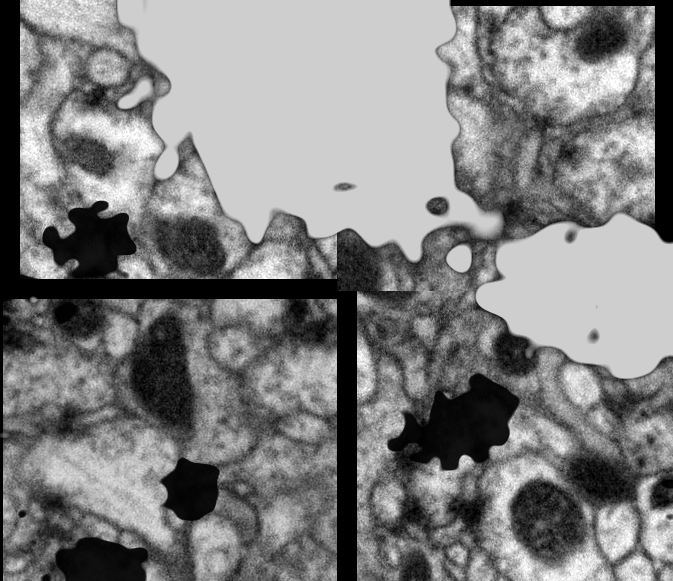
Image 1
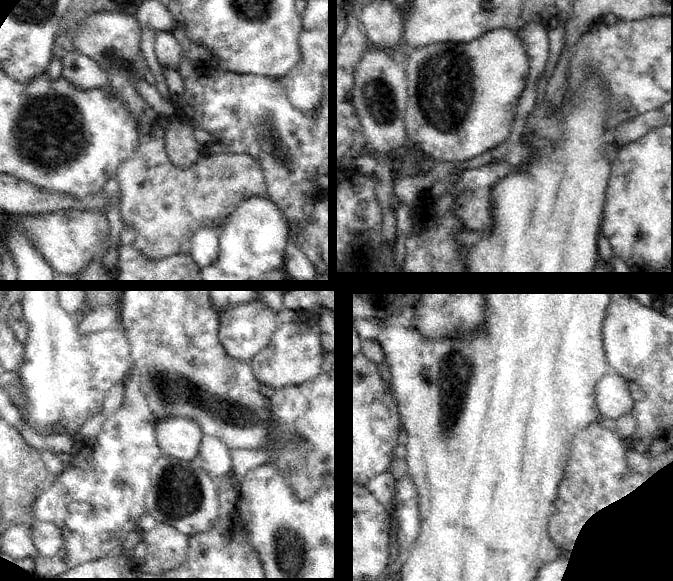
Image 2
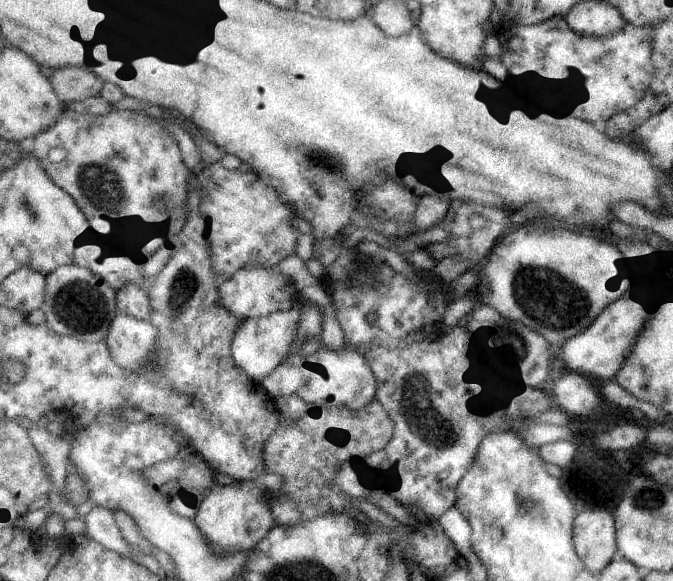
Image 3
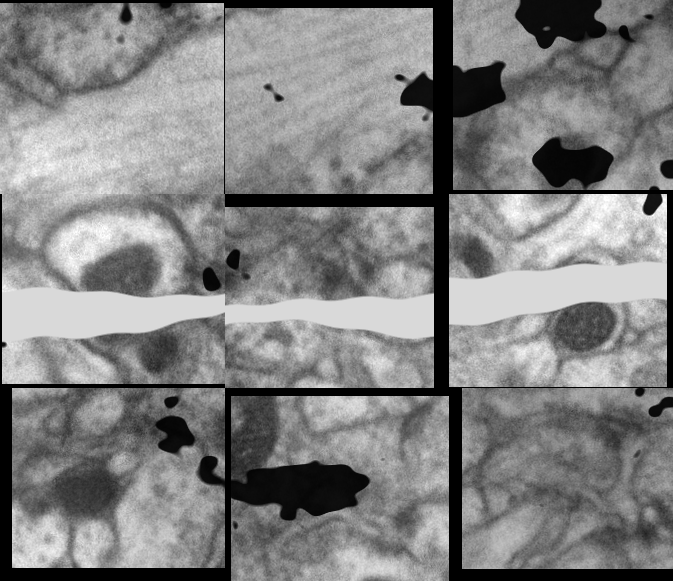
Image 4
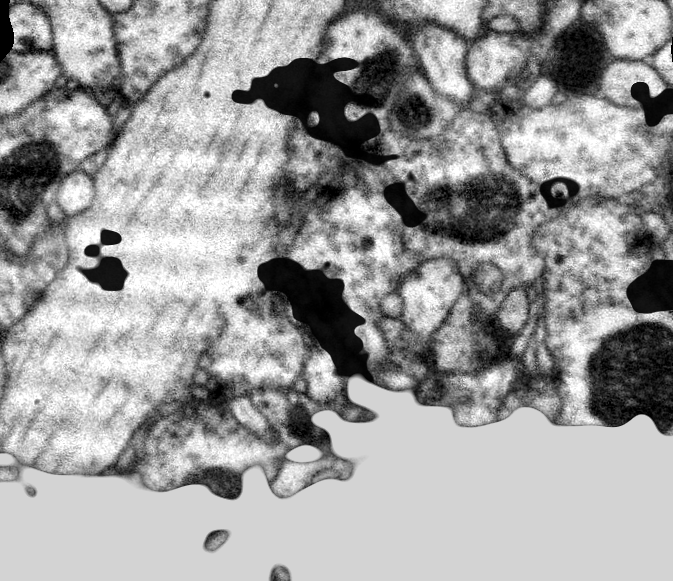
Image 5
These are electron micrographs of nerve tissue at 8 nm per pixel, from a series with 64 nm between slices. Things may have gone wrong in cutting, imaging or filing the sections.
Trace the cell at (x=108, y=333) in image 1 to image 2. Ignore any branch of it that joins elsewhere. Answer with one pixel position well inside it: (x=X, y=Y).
(x=179, y=437)

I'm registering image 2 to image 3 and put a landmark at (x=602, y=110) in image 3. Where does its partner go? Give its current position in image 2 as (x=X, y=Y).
(x=632, y=151)

